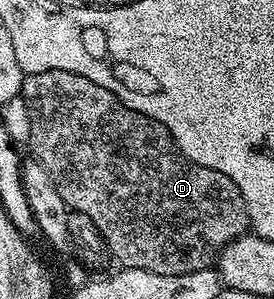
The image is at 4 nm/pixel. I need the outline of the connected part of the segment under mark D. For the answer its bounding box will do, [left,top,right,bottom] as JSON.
[20,70,250,276]

